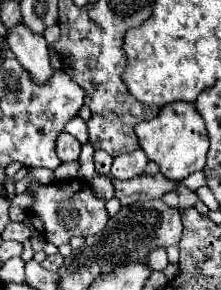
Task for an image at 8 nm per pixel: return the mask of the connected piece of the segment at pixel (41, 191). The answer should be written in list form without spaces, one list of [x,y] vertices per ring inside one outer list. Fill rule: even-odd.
[[[75,179],[75,181],[67,181],[67,183],[53,183],[53,185],[41,185],[39,181],[31,181],[27,185],[27,191],[35,199],[31,213],[43,221],[43,231],[47,233],[47,241],[53,245],[69,243],[69,239],[75,235],[81,235],[81,237],[95,235],[109,221],[105,201],[95,197],[89,183],[85,183],[85,181]]]

